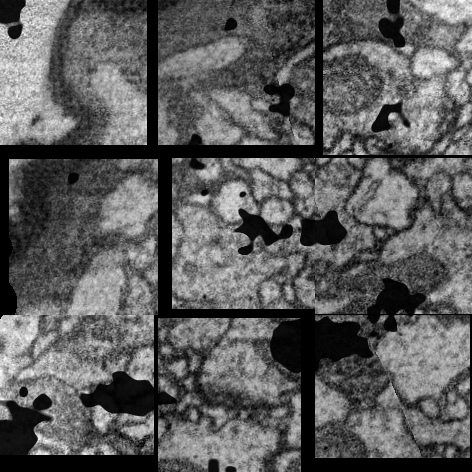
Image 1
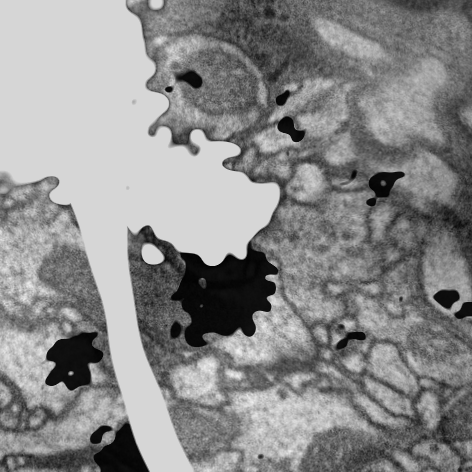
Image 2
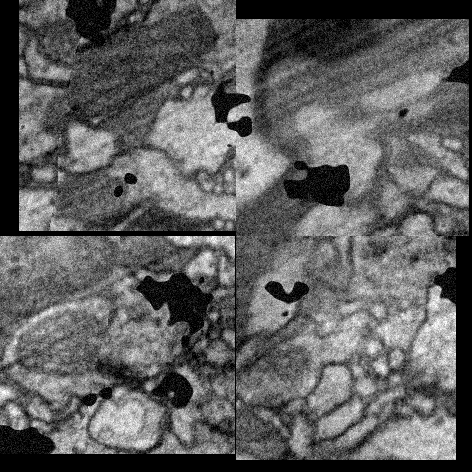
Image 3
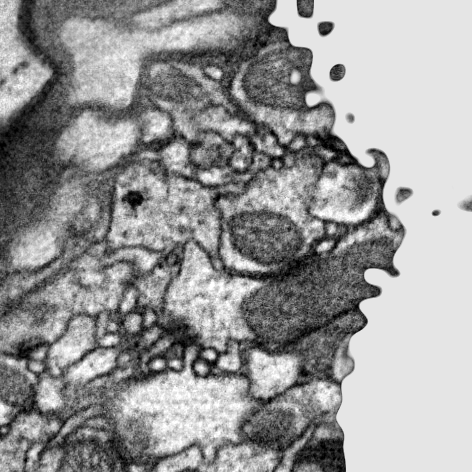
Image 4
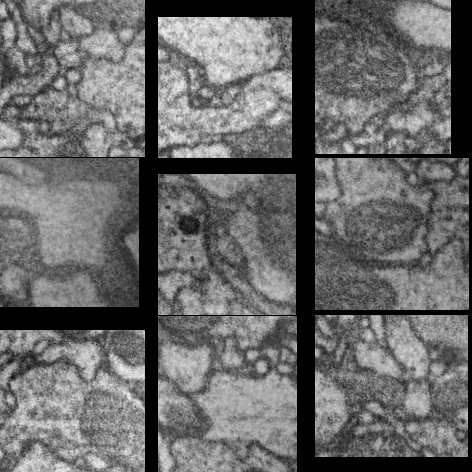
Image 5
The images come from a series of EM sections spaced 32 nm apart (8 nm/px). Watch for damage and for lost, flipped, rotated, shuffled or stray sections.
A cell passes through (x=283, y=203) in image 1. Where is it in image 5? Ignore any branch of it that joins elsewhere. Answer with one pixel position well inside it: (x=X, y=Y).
(x=427, y=171)

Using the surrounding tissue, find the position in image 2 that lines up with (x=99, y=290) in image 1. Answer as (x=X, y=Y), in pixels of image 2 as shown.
(x=447, y=272)

